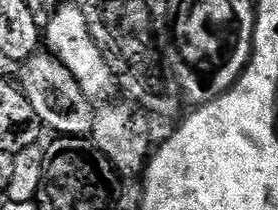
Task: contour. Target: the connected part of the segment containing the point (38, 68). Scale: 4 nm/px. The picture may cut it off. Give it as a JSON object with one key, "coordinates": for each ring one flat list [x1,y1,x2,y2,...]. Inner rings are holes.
{"coordinates":[[35,52,23,62,20,69,19,88,31,103,31,107,35,107,35,115,39,115,41,124,46,130,54,129,54,134,66,137,84,137,92,134,94,102,83,99,75,78,57,62,52,53]]}

